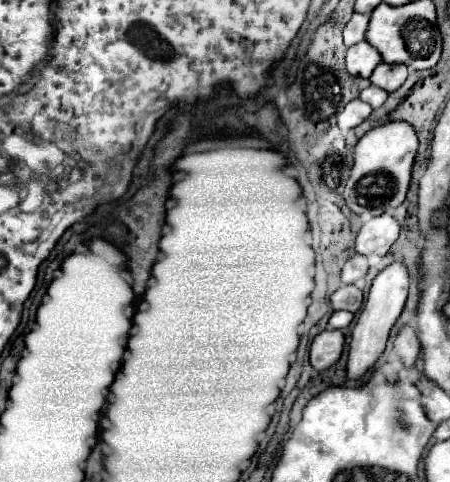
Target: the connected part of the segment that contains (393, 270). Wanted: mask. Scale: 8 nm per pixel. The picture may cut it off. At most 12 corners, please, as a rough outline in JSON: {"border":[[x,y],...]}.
{"border":[[407,268],[373,280],[351,332],[349,378],[377,364],[405,306]]}

